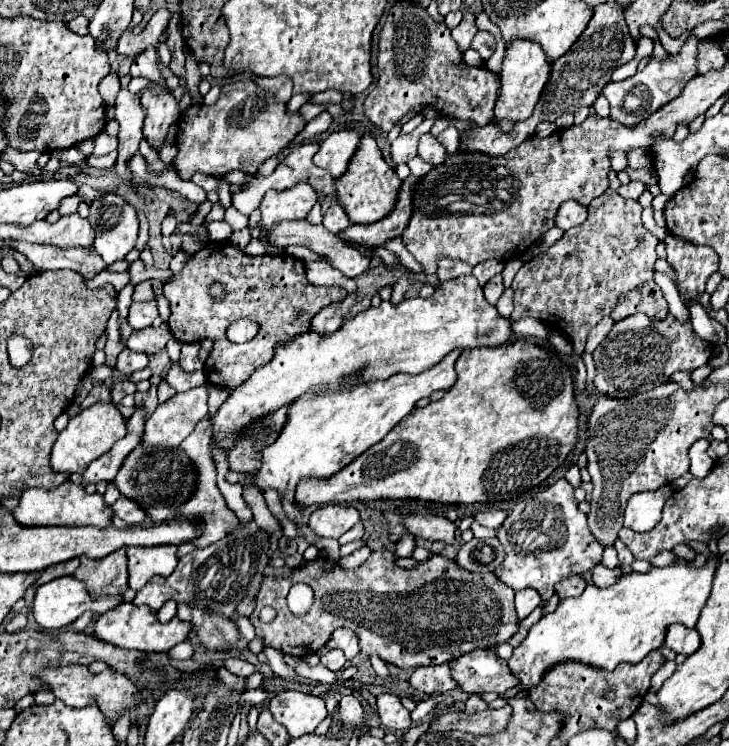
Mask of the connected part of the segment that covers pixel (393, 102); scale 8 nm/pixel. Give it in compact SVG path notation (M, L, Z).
M396 1L380 31L378 81L364 99L364 113L376 127L386 133L418 105L434 107L440 115L450 119L472 119L478 125L486 125L494 119L494 103L498 97L498 89L500 79L496 73L486 67L470 67L464 63L464 57L452 41L450 29L444 23L436 23L424 7L418 7L416 1Z

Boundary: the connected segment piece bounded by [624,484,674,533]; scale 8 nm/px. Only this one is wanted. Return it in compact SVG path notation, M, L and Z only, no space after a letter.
M669 484L656 491L644 491L632 495L624 511L624 527L638 533L652 531L660 521L660 511L664 507L664 501L673 491Z

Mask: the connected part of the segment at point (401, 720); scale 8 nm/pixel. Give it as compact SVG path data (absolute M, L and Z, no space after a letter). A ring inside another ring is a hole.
M382 693L376 697L376 707L378 707L378 715L380 721L386 729L408 729L412 719L410 719L410 711L400 703L398 695L392 693Z

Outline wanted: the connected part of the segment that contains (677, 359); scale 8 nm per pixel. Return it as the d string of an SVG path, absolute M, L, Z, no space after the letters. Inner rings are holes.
M632 315L614 323L612 331L592 355L596 365L596 389L606 397L622 399L664 385L674 371L694 371L706 365L712 355L712 345L702 341L692 331L690 323L680 323L672 315L664 321L654 321L646 315Z

